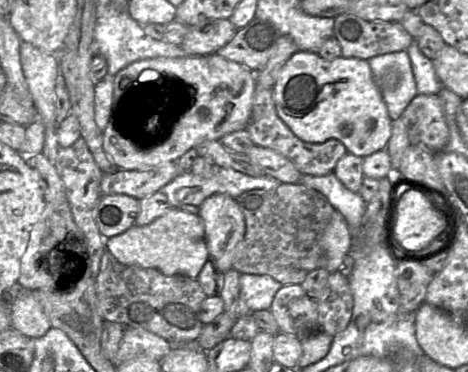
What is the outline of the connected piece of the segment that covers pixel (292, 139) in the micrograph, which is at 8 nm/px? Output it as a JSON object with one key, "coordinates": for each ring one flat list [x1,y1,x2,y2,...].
{"coordinates":[[255,88,252,114,245,130,254,145,278,152,289,159,302,175,327,175,334,171,337,162,347,153,345,145,334,138,323,143,308,143,299,139,278,116,273,88]]}

